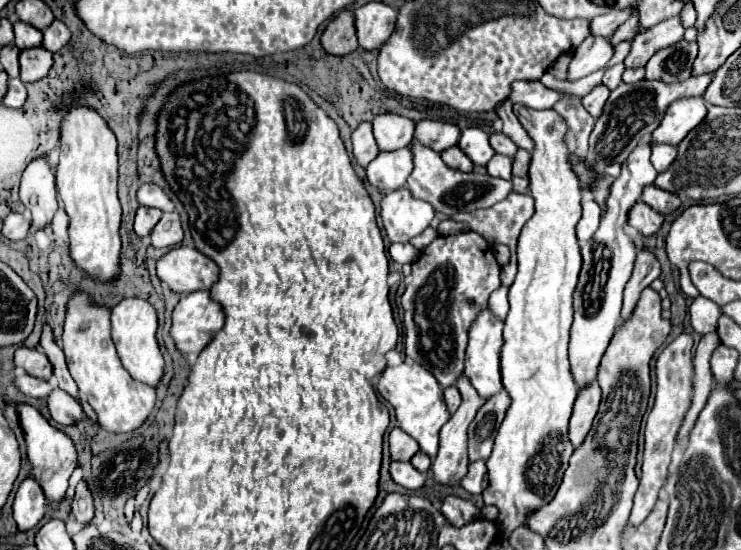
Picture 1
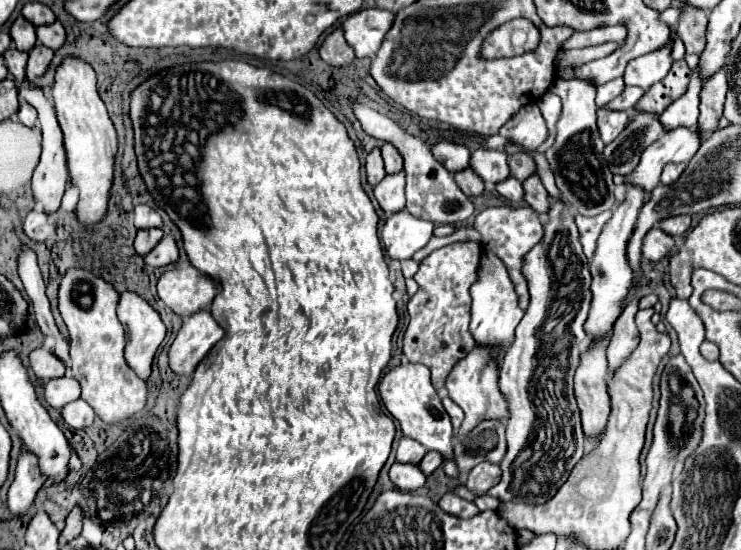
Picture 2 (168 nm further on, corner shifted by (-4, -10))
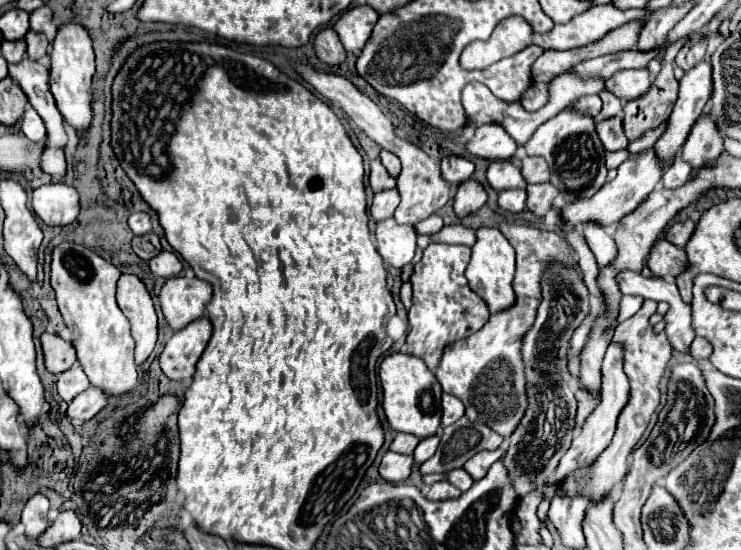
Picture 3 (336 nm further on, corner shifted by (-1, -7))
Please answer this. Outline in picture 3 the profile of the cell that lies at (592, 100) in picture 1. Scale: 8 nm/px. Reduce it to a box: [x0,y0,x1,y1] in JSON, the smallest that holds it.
[597,115,629,151]

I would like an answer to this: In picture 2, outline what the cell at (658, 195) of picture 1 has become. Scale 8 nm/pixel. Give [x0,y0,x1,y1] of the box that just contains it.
[660,214,690,236]

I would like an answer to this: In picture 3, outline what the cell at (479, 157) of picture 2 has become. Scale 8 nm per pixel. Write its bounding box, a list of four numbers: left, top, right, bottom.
[487,161,527,191]

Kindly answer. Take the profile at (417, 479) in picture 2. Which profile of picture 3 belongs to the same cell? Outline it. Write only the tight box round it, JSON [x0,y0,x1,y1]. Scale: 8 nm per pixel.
[379,451,413,483]

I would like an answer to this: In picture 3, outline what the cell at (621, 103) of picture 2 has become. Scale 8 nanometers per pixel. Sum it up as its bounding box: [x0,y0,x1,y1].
[569,95,601,115]

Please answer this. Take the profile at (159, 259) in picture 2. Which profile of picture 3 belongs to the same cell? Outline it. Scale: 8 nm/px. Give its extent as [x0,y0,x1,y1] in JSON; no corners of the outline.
[149,251,183,279]

